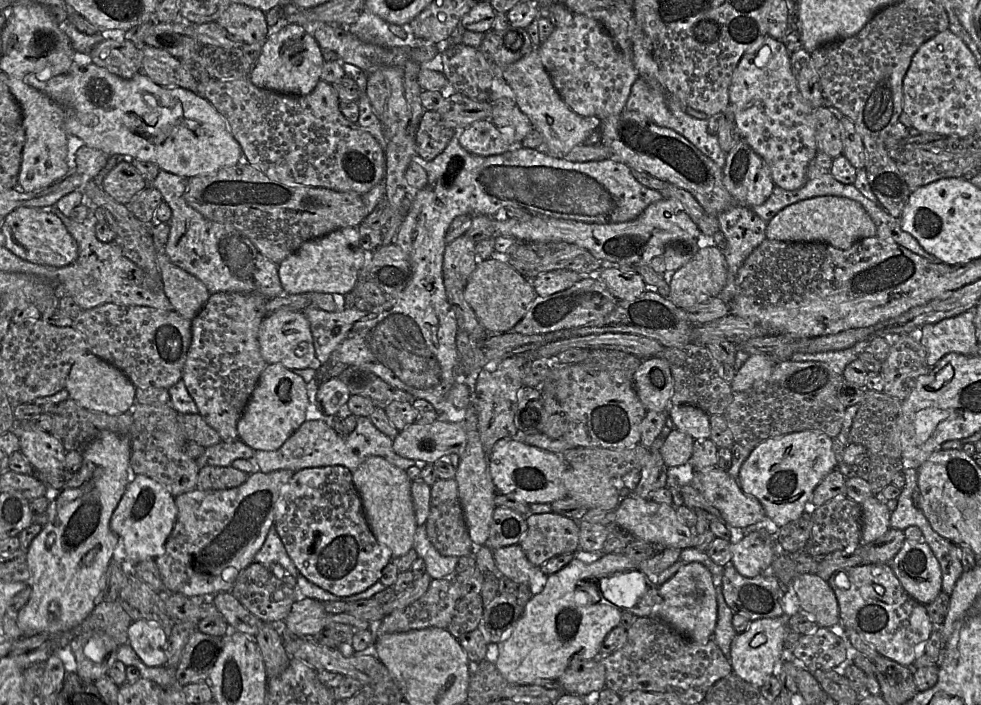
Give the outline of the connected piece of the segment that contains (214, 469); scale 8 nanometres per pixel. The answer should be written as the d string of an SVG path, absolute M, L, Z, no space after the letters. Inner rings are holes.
M204 466L199 469L196 488L199 490L224 490L243 484L248 474L232 466Z

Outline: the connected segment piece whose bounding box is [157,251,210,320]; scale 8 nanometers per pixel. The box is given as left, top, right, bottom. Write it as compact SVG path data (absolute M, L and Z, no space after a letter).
M163 251L158 255L158 266L162 276L162 288L173 311L185 319L192 320L207 302L210 293L195 276L169 261Z

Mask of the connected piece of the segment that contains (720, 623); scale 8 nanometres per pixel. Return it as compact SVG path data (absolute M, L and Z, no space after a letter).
M714 576L713 582L716 588L718 607L717 623L713 633L713 640L725 655L725 657L730 661L731 643L737 635L732 625L732 617L734 612L725 601L721 586L721 576Z

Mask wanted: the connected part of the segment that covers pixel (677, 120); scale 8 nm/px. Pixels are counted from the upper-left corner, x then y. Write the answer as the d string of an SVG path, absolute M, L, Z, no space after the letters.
M638 78L631 88L625 109L637 112L656 125L670 128L679 133L723 170L727 153L721 149L717 135L708 132L708 120L696 119L684 113L681 103L675 97L669 97L663 89L654 88L644 79Z

